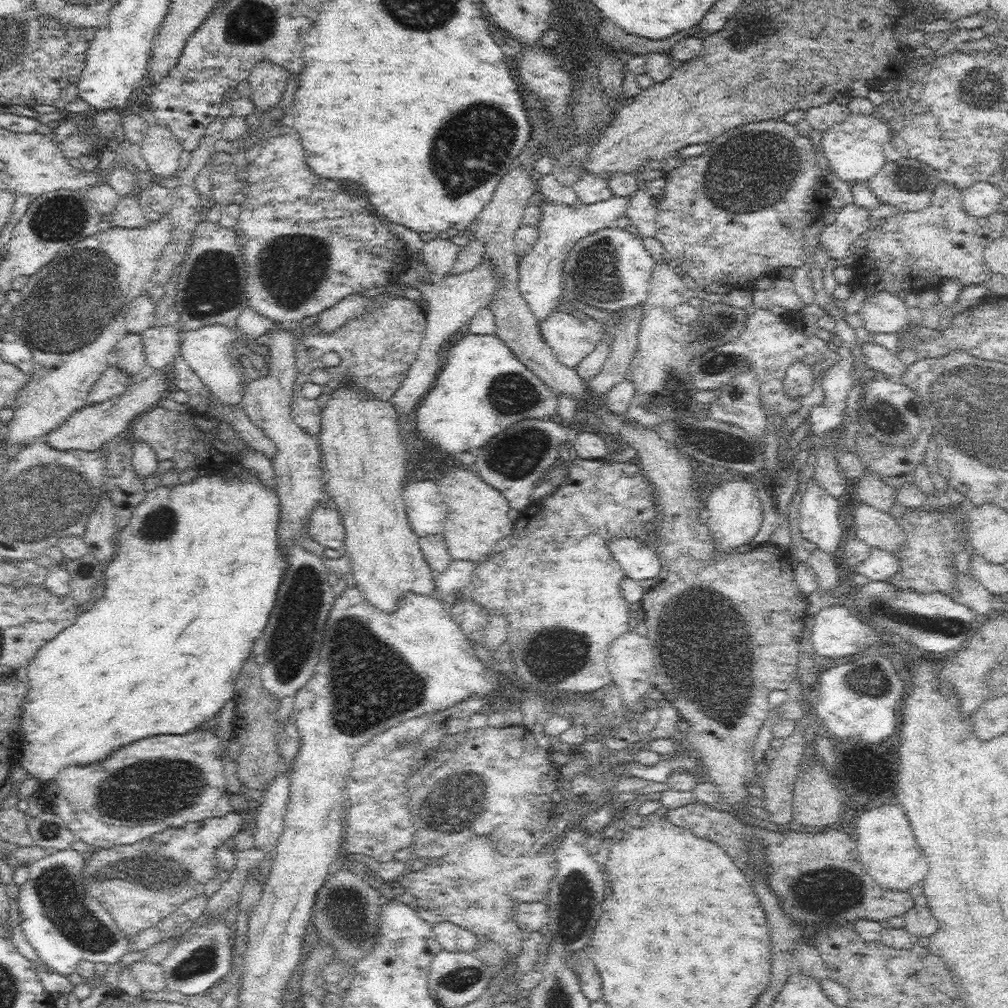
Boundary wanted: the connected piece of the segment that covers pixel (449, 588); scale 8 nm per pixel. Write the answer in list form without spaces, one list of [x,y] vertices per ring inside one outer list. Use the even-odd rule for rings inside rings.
[[[453,560],[443,572],[436,572],[434,575],[434,583],[436,583],[434,595],[447,601],[452,600],[459,591],[464,591],[471,584],[475,565],[470,560]]]

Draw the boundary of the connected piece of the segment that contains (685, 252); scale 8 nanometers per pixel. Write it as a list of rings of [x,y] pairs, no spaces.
[[[768,118],[762,122],[750,122],[728,130],[721,136],[714,138],[707,146],[708,148],[700,156],[684,160],[684,164],[674,168],[672,172],[664,172],[666,180],[664,196],[656,199],[657,231],[655,238],[662,242],[665,252],[673,255],[672,258],[678,261],[684,275],[694,278],[696,284],[701,288],[714,281],[725,281],[728,286],[736,286],[736,284],[754,282],[762,274],[779,277],[779,268],[782,266],[791,266],[799,270],[810,264],[810,260],[806,257],[806,228],[810,228],[814,221],[823,216],[826,210],[827,196],[819,192],[819,188],[825,183],[825,180],[823,172],[818,166],[818,150],[815,145],[810,143],[806,132],[802,132],[799,128],[786,124],[782,120]]]

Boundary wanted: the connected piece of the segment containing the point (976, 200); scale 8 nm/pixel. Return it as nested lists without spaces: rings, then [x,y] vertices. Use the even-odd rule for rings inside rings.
[[[976,182],[961,191],[962,204],[968,214],[986,216],[999,210],[1002,202],[1002,191],[996,184]]]

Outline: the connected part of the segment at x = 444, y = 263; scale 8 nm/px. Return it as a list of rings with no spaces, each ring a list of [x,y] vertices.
[[[432,238],[432,240],[425,242],[421,256],[436,278],[442,279],[446,274],[450,274],[452,266],[456,264],[458,250],[460,250],[460,240]]]

